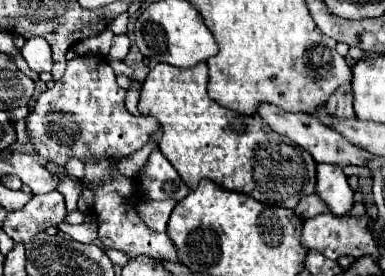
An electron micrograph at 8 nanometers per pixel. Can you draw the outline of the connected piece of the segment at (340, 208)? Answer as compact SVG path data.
M317 164L317 194L333 214L345 214L353 206L353 190L337 164Z

